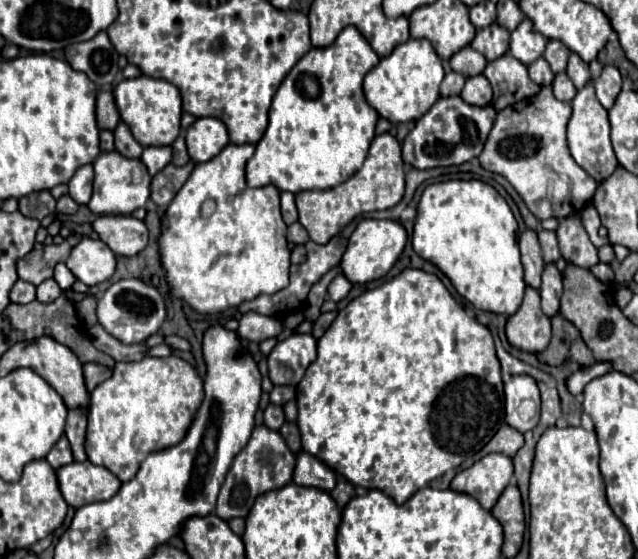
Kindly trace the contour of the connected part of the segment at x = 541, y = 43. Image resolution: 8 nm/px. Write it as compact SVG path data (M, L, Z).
M523 19L521 25L511 33L509 53L521 63L529 65L543 55L545 45L547 45L547 39L541 33L533 31L533 23L529 19Z

